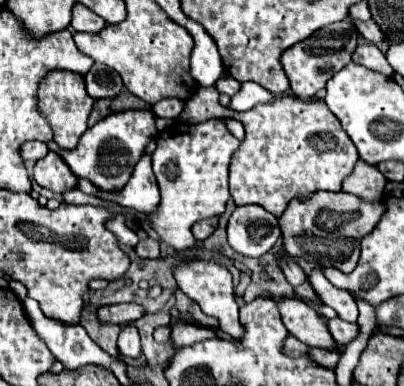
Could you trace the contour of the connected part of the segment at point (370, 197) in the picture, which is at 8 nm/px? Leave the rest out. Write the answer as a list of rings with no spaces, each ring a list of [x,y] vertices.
[[[359,161],[351,177],[343,181],[343,191],[363,197],[365,201],[381,201],[385,197],[385,185],[387,179],[381,175],[381,171],[375,165]]]

